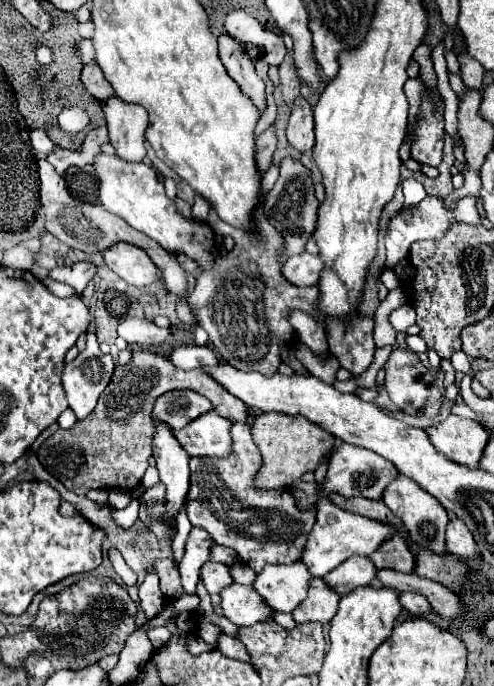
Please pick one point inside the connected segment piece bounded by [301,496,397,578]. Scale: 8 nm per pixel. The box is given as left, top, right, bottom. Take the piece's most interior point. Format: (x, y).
(337, 535)

